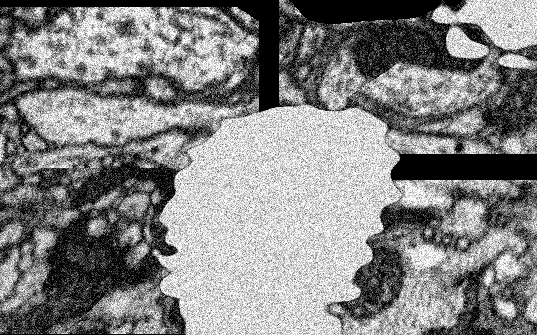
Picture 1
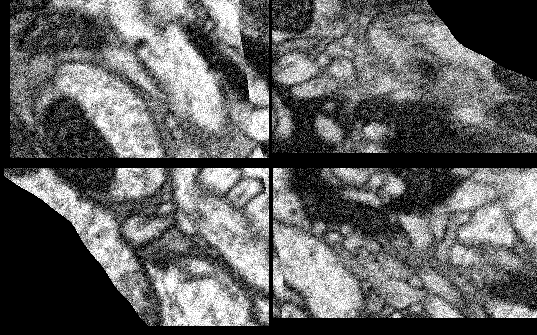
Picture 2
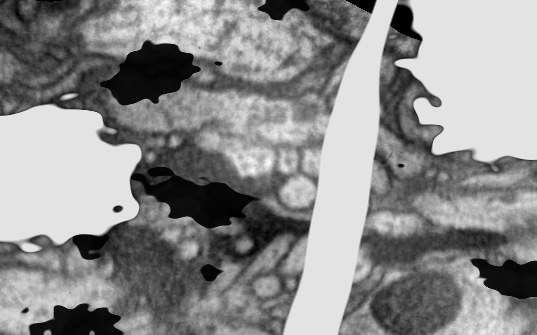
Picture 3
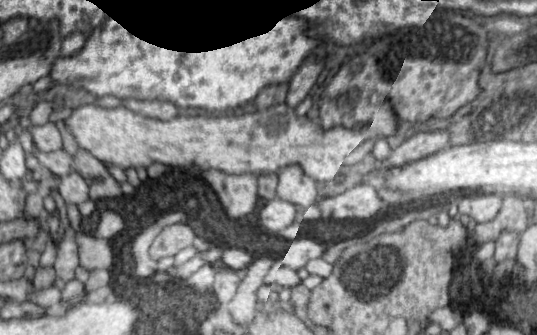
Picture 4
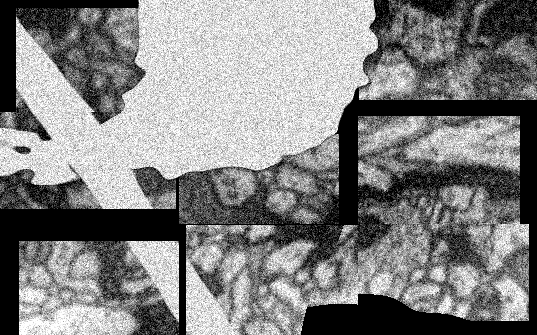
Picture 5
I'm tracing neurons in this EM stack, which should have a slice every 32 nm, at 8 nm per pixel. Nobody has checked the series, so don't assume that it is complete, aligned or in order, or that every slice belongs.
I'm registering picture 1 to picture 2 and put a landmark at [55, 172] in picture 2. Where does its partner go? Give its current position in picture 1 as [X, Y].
[404, 25]

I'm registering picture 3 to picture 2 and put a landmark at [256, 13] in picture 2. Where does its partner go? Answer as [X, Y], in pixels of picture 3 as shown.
[431, 275]

